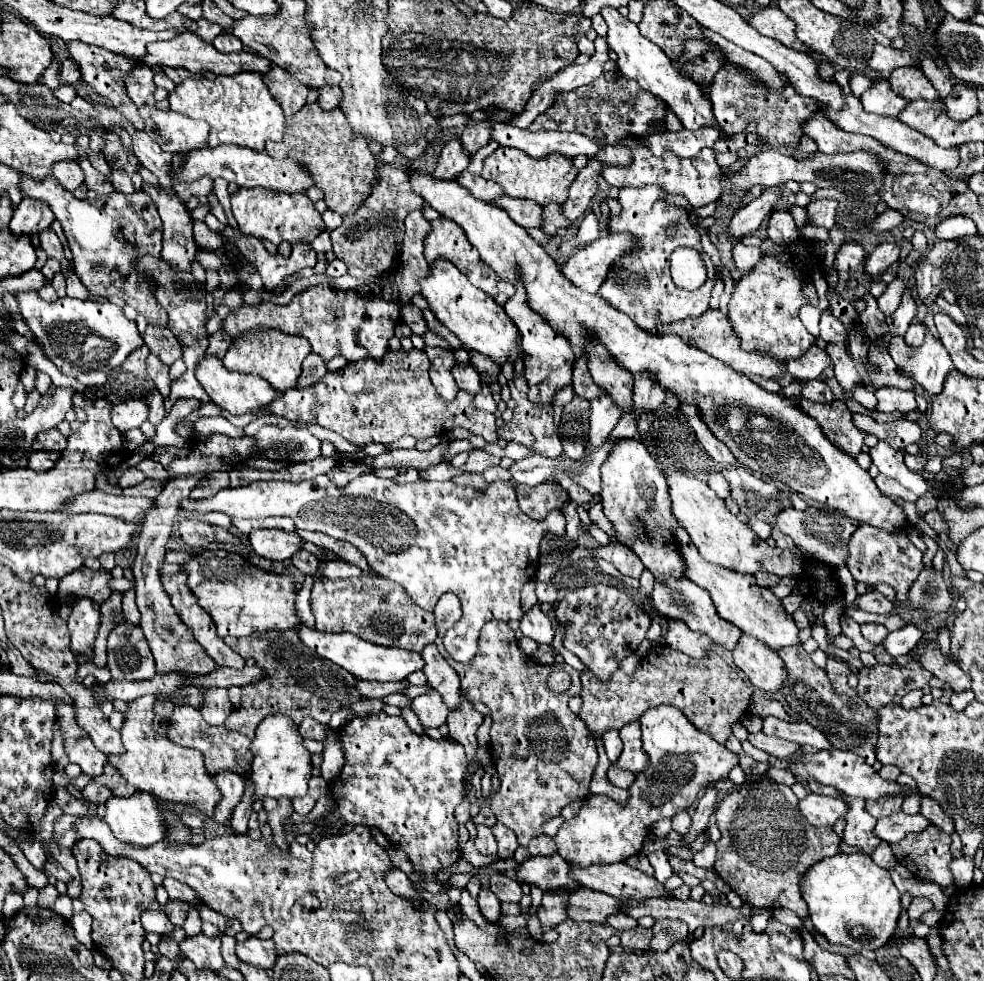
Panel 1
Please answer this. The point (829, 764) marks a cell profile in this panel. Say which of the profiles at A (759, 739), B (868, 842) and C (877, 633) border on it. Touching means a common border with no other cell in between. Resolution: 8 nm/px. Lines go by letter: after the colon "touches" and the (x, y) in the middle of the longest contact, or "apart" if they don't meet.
A: touches (793, 756)
B: touches (856, 797)
C: apart

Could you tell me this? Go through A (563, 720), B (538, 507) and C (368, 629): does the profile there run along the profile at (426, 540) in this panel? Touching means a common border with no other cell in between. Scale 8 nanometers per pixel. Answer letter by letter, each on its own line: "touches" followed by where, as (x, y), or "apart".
A: touches (478, 639)
B: touches (528, 514)
C: touches (407, 593)

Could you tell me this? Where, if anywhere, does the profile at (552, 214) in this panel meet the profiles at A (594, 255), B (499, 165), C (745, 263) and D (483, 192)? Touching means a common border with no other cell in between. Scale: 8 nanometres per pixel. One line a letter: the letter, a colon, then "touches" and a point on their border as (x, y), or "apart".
A: apart
B: touches (552, 203)
C: apart
D: apart

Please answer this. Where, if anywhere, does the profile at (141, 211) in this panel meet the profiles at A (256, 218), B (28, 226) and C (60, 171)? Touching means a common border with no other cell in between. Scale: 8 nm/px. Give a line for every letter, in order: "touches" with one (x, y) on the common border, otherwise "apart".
A: apart
B: touches (44, 202)
C: touches (61, 184)

